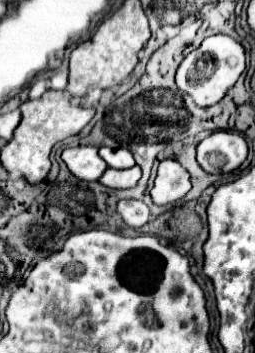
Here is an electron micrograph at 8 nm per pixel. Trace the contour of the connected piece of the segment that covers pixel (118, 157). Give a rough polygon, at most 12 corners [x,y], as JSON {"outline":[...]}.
{"outline":[[101,147],[99,155],[113,169],[135,165],[131,151]]}

